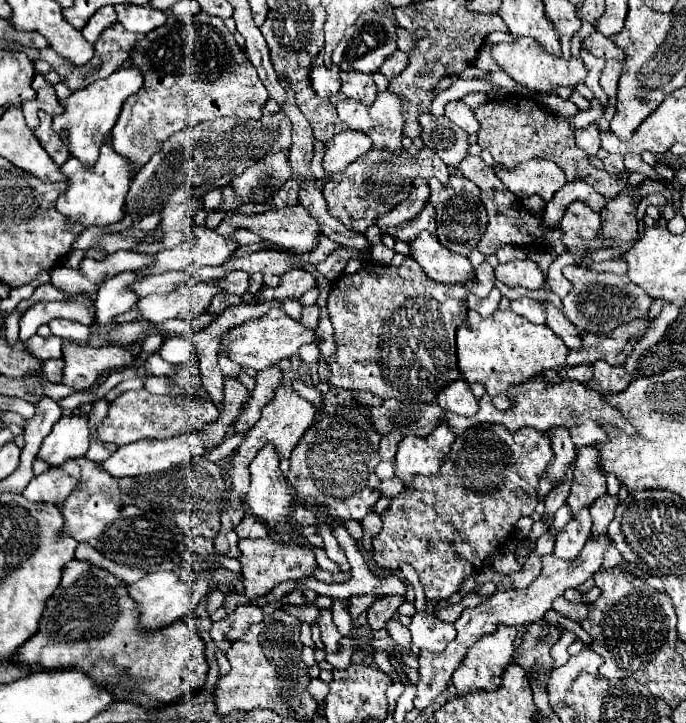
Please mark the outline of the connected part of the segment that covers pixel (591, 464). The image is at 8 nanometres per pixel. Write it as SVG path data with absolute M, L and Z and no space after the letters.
M595 446L579 448L575 480L573 480L571 494L567 498L567 504L571 506L571 514L575 516L579 508L591 506L605 492L607 492L607 484L605 484L605 474L601 468L599 450L595 450Z

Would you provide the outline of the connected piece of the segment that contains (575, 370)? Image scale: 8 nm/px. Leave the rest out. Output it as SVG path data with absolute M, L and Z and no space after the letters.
M581 364L580 366L573 367L567 366L567 368L559 370L559 374L563 379L589 382L591 380L591 366L589 364Z

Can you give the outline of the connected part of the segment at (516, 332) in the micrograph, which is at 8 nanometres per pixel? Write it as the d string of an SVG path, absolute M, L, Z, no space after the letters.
M475 310L467 312L467 324L463 328L459 328L457 332L457 358L459 358L459 368L461 374L467 382L481 382L487 388L487 394L491 396L495 408L499 410L509 410L511 408L511 398L507 396L507 388L511 384L519 384L523 380L527 380L529 376L541 374L547 368L563 368L565 366L565 358L569 354L569 348L563 344L563 340L559 340L559 336L555 336L555 332L551 332L549 326L537 326L531 324L527 318L513 314L511 310L505 312L495 312L489 318L481 318Z

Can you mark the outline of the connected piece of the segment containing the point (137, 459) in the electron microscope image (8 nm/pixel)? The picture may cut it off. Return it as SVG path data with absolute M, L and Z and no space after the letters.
M183 434L183 436L165 438L165 440L139 440L139 442L117 448L117 452L101 464L101 470L105 470L107 474L111 474L115 478L155 474L155 472L165 472L173 466L179 466L193 456L201 456L203 452L205 452L205 448L199 442L199 436L195 436L195 434Z

